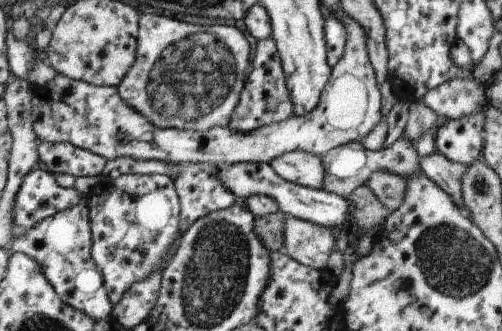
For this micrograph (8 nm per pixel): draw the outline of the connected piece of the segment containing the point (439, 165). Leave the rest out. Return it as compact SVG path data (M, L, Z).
M437 151L432 152L430 156L420 157L420 160L424 174L434 184L440 185L446 194L450 194L452 202L460 208L465 216L469 216L471 219L470 213L466 210L464 202L462 202L462 184L460 184L464 172L468 170L468 165L450 162L448 158Z

